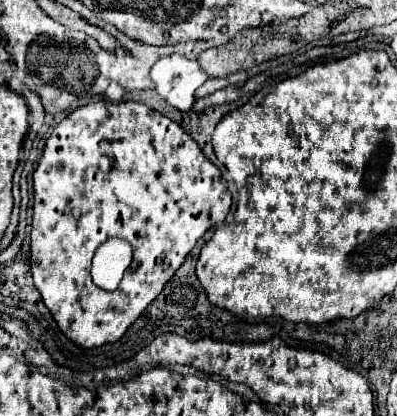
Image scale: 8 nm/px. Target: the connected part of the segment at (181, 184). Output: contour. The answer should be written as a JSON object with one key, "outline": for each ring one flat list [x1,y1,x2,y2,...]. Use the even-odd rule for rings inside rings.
{"outline":[[107,100,81,106,55,126,33,174,33,194,33,282,59,330,83,348,119,340,181,268,197,240,227,218,233,202,221,170,185,134,181,124,139,102,115,104],[109,238,123,238,133,244,129,272,125,272,125,280,113,292,97,288,89,276,93,252]]}

